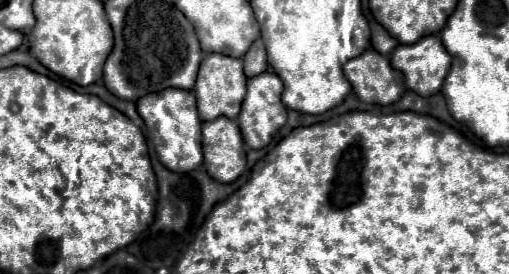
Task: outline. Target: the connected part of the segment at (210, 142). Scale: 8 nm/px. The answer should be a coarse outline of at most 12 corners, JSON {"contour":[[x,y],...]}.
{"contour":[[203,122],[205,170],[235,182],[245,170],[239,124]]}

